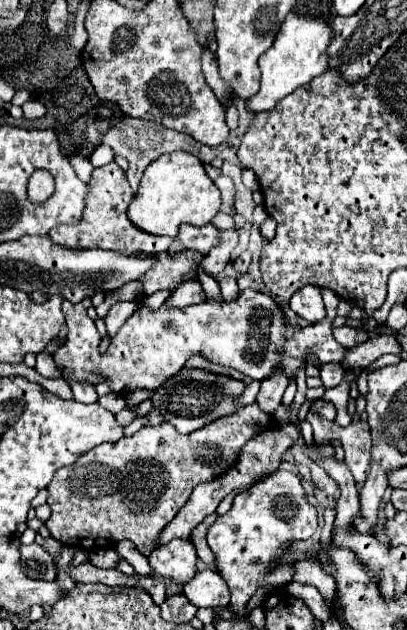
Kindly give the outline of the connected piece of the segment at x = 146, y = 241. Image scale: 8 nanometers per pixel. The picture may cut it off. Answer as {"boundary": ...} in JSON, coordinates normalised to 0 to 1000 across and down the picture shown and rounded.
{"boundary":[[[278,256],[268,262],[253,262],[243,268],[229,268],[224,287],[219,287],[219,313],[214,329],[204,338],[199,354],[184,360],[155,357],[140,360],[135,370],[120,376],[135,379],[135,386],[155,386],[165,392],[243,392],[243,395],[273,395],[273,398],[322,398],[322,402],[396,402],[410,398],[420,389],[420,376],[381,376],[342,367],[317,348],[312,348],[312,325],[327,316],[327,300],[317,297],[307,271]]]}

